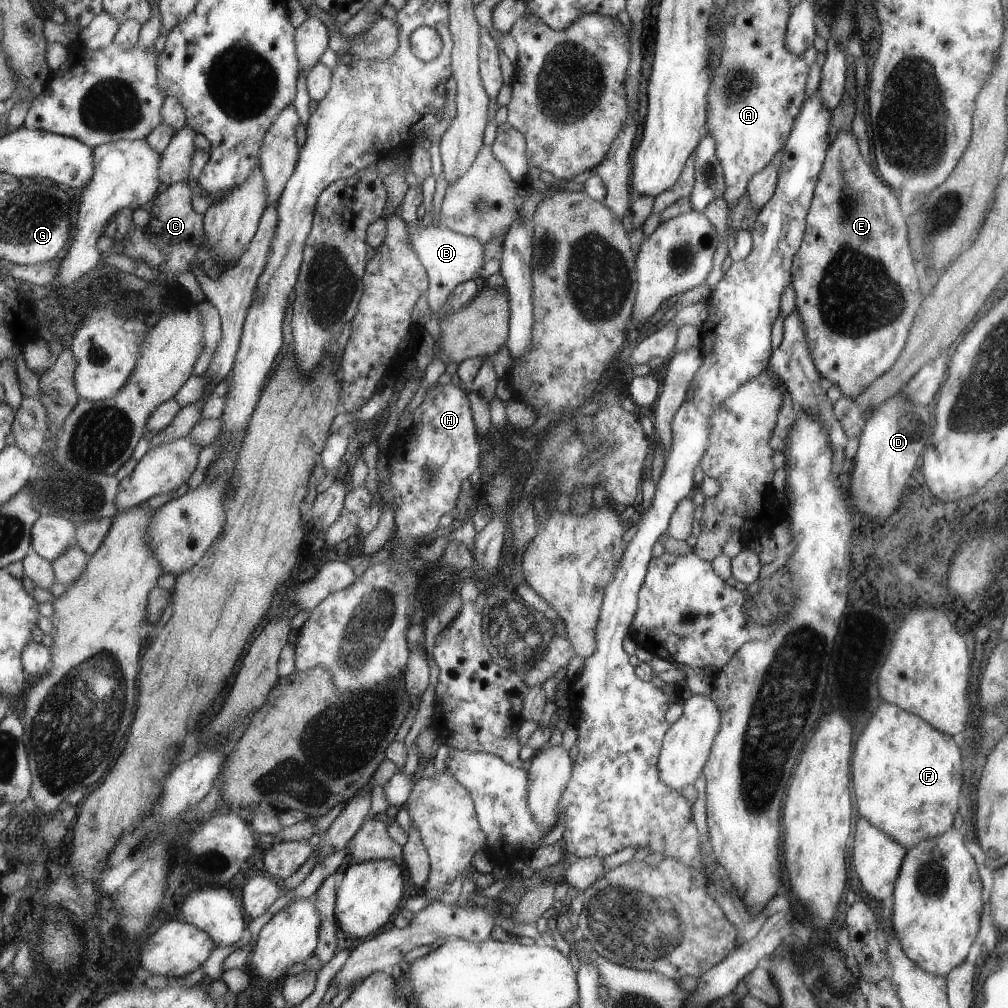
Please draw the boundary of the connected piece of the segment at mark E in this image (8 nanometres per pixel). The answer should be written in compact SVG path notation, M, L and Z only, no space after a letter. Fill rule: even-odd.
M839 132L835 140L831 142L831 145L826 148L822 170L819 171L818 183L815 184L814 199L811 200L811 206L806 215L805 236L802 239L801 246L798 248L797 254L794 255L791 284L794 292L794 308L801 319L806 345L808 346L813 364L821 379L824 382L829 380L831 384L835 384L839 388L840 394L848 399L855 399L878 376L881 376L893 366L895 359L898 358L902 352L902 348L905 346L906 339L909 338L914 316L922 303L921 292L919 292L917 284L918 266L915 264L913 256L911 256L907 229L905 228L905 218L899 212L897 200L891 194L889 186L885 186L879 180L879 176L875 176L875 173L871 172L871 168L863 161L859 150L857 150L855 136Z

